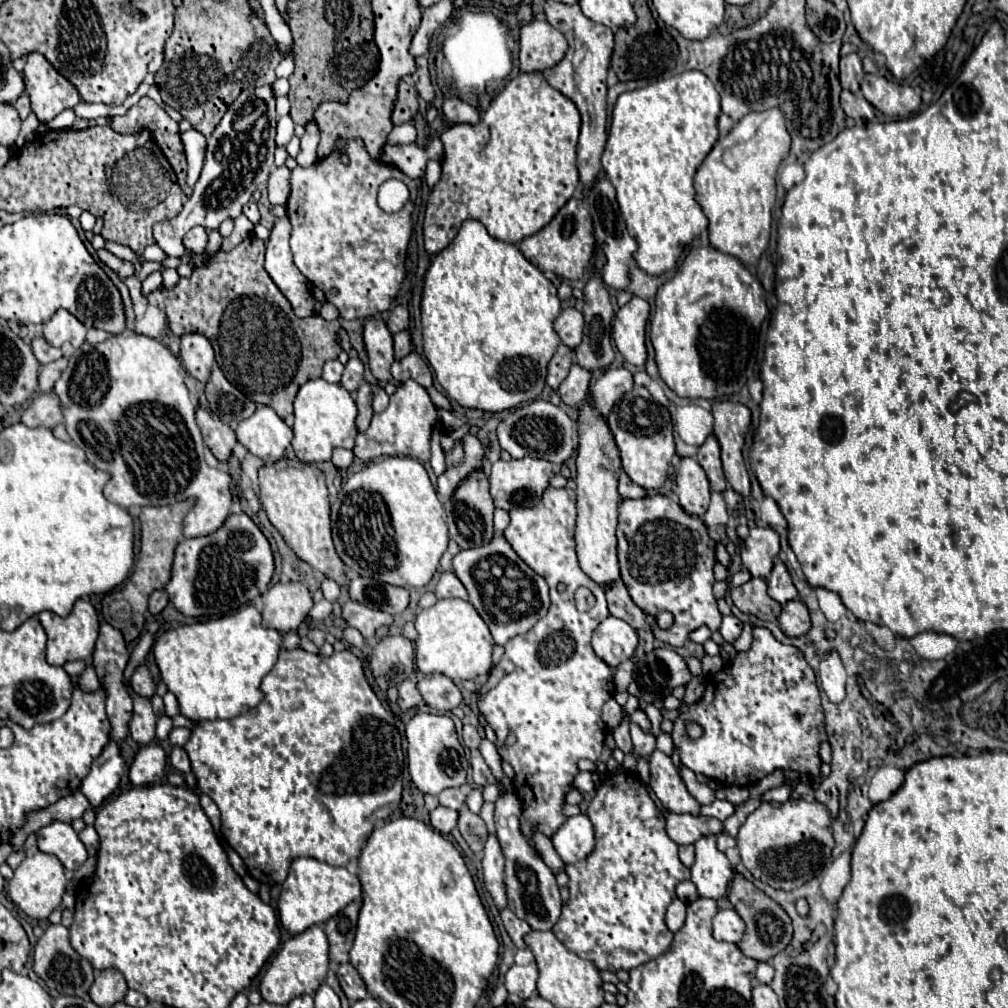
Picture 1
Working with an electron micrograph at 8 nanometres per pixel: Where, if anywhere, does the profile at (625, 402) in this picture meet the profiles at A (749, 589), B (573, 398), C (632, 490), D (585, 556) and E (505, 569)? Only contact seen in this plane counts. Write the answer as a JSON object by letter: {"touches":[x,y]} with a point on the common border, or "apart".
{"A":"apart","B":"apart","C":{"touches":[634,481]},"D":{"touches":[614,443]},"E":"apart"}

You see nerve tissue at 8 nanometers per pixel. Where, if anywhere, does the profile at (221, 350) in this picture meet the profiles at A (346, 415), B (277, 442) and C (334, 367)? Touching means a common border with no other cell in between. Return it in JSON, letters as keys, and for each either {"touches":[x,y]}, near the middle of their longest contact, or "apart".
{"A":{"touches":[298,390]},"B":{"touches":[272,409]},"C":{"touches":[323,365]}}

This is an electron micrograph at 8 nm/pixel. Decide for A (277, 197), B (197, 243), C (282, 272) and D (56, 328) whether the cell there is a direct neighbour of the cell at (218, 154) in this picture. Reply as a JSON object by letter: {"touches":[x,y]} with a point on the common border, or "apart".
{"A":{"touches":[268,174]},"B":{"touches":[186,232]},"C":"apart","D":"apart"}

